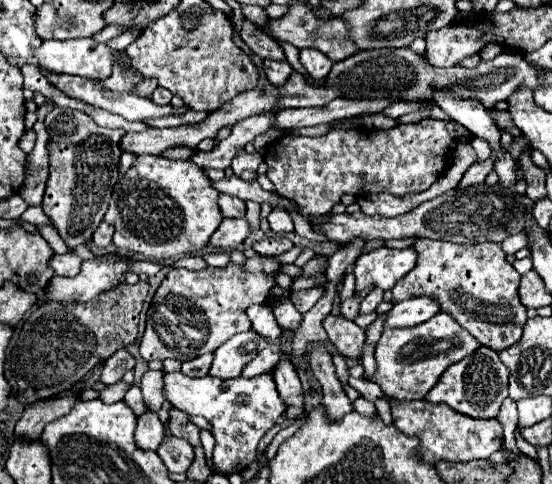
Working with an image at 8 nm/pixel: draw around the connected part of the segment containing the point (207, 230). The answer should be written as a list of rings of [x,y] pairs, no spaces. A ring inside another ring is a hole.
[[[138,156],[132,168],[114,186],[112,200],[108,204],[108,212],[104,220],[116,228],[114,238],[112,238],[116,248],[138,254],[148,260],[156,260],[156,262],[166,260],[166,258],[172,260],[182,254],[200,252],[206,246],[212,232],[224,220],[222,210],[218,206],[218,196],[220,192],[212,188],[212,182],[206,176],[206,172],[190,160],[166,160],[162,156]]]

